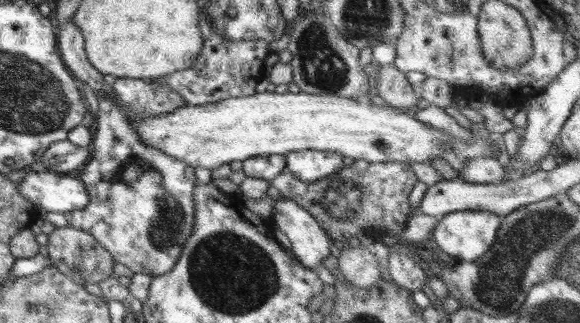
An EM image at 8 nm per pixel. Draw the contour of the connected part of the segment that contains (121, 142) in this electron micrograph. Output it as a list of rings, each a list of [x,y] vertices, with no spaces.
[[[99,97],[99,106],[96,108],[98,127],[92,140],[91,158],[76,173],[85,183],[90,202],[85,208],[65,213],[67,226],[89,232],[113,256],[115,262],[129,267],[134,274],[149,274],[153,278],[162,276],[176,266],[193,229],[193,191],[197,183],[195,170],[185,161],[143,143],[137,131],[129,125],[127,116],[109,99]]]

